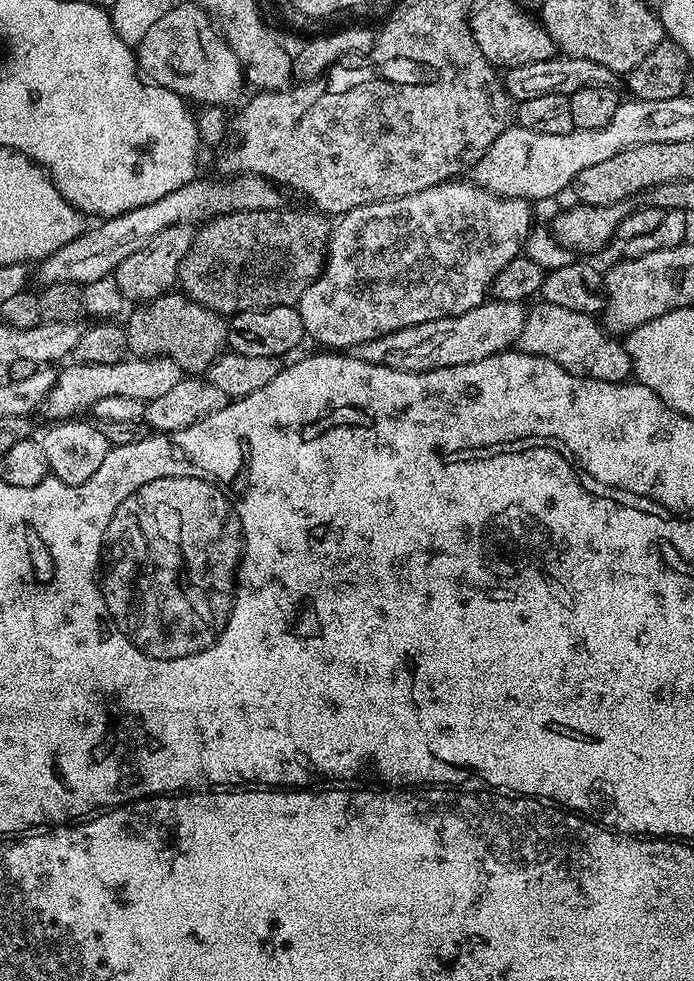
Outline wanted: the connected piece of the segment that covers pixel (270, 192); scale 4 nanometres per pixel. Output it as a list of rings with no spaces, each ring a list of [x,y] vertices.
[[[236,174],[229,180],[232,180],[229,184],[223,184],[220,180],[197,178],[166,194],[166,198],[158,198],[158,202],[150,202],[146,206],[138,206],[132,212],[105,219],[101,228],[89,227],[74,242],[66,242],[66,246],[50,254],[46,260],[39,261],[38,268],[43,283],[50,285],[66,282],[96,286],[99,280],[104,280],[107,276],[109,279],[117,266],[130,258],[130,254],[138,254],[138,250],[142,250],[153,238],[162,234],[166,226],[200,222],[225,212],[259,212],[281,207],[281,189],[271,180],[251,174]]]

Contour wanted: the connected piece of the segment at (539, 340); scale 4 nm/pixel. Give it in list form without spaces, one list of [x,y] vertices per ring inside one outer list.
[[[537,302],[533,308],[527,309],[518,348],[526,354],[550,358],[558,362],[562,370],[575,376],[589,376],[592,380],[615,384],[632,376],[632,359],[627,347],[605,332],[603,323],[587,312]]]

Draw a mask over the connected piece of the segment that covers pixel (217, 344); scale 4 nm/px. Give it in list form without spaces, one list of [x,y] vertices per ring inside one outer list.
[[[179,290],[167,292],[164,296],[153,300],[137,303],[133,308],[136,309],[133,310],[132,317],[126,320],[128,351],[133,357],[165,356],[178,362],[178,366],[186,374],[204,374],[216,359],[224,355],[228,348],[228,320],[219,312],[194,302]]]

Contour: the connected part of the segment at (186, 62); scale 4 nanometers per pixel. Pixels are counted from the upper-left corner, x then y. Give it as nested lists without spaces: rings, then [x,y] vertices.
[[[194,2],[173,3],[172,9],[162,14],[162,18],[158,18],[158,22],[154,22],[154,26],[146,32],[146,38],[142,38],[134,55],[139,71],[151,83],[178,94],[183,100],[189,102],[197,100],[200,106],[229,106],[228,104],[234,103],[236,99],[237,101],[241,99],[240,91],[246,88],[244,67],[241,66],[240,59],[225,42],[223,32],[214,23],[212,17]]]

